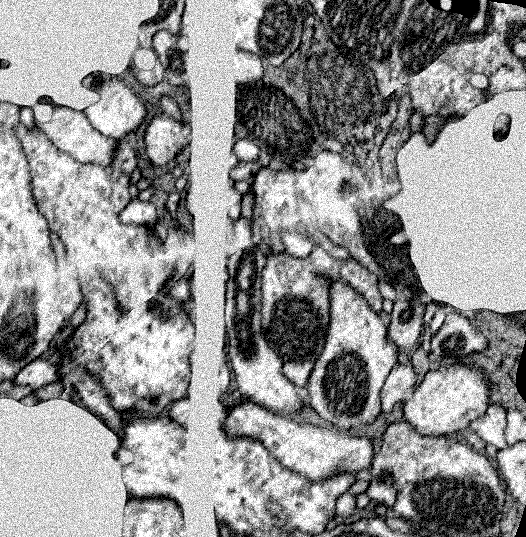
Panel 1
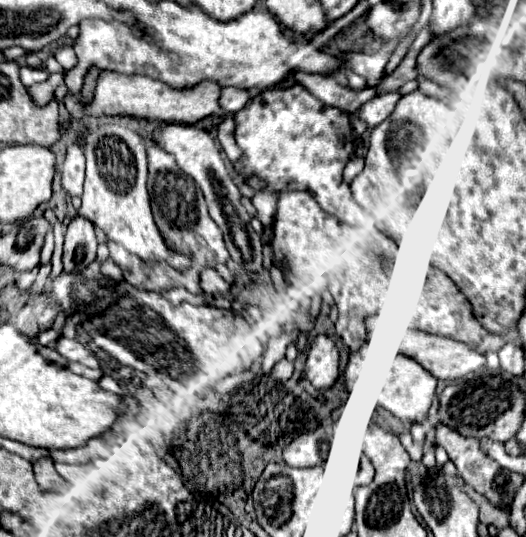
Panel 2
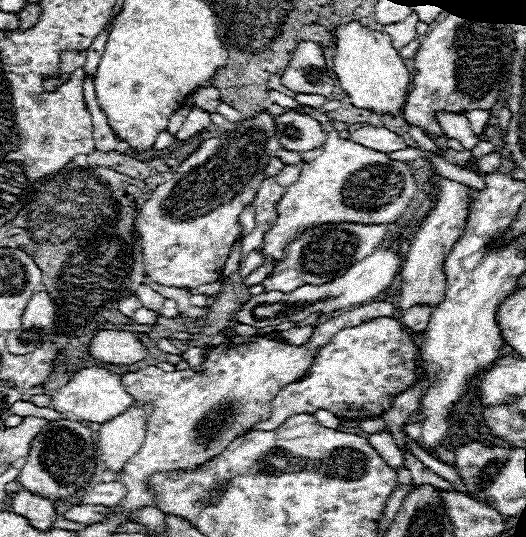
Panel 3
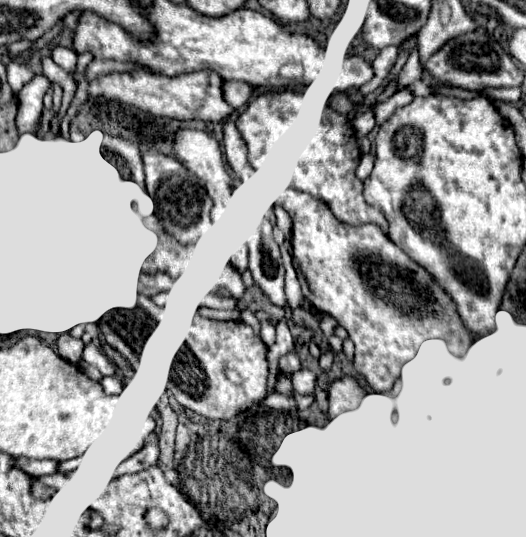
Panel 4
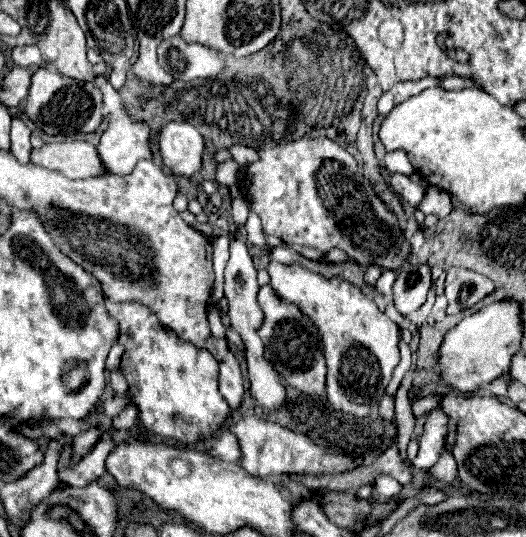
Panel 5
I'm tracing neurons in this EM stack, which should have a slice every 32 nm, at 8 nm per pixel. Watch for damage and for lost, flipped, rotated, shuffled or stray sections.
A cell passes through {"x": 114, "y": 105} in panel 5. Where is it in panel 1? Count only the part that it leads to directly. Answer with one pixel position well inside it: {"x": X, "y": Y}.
{"x": 112, "y": 108}

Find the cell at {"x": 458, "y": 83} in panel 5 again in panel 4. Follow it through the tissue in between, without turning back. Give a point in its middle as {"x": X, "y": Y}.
{"x": 35, "y": 468}

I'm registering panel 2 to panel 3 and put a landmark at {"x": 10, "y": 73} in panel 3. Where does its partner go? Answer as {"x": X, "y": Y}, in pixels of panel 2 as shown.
{"x": 82, "y": 521}

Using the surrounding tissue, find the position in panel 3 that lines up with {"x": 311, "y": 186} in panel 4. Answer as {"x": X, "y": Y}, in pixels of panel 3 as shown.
{"x": 324, "y": 366}

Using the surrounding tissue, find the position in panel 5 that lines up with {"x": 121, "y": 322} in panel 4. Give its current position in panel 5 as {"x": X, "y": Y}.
{"x": 378, "y": 233}

